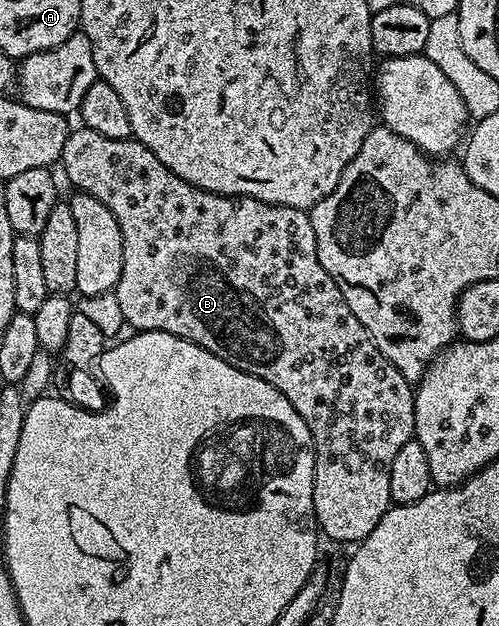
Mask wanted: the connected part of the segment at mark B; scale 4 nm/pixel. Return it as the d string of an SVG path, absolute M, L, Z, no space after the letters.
M77 128L70 133L69 138L63 145L60 169L65 169L69 182L74 191L82 194L95 196L99 204L107 204L111 212L117 217L119 232L123 232L123 272L119 272L117 289L115 291L119 300L119 309L122 310L126 323L134 331L162 330L168 334L174 334L180 338L191 340L207 352L227 360L235 368L247 372L251 376L259 376L259 380L267 380L303 416L303 424L313 437L313 455L315 456L315 468L313 469L313 511L317 517L317 528L322 535L325 534L333 542L353 542L360 544L383 520L391 505L391 464L395 460L399 448L403 444L414 441L415 432L415 393L414 387L405 379L403 372L395 368L379 352L379 348L373 342L373 337L359 324L355 312L347 308L347 300L343 300L343 292L339 292L339 284L327 276L327 268L319 264L319 252L315 244L315 228L311 228L311 220L308 213L299 208L280 206L278 202L264 202L261 198L253 198L250 194L216 194L210 190L204 190L198 186L192 186L187 180L175 176L171 168L167 168L142 142L130 136L127 138L112 138L111 136L99 136L99 132Z

